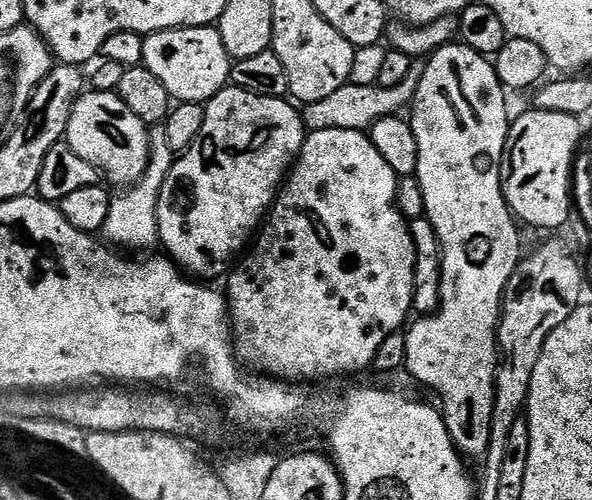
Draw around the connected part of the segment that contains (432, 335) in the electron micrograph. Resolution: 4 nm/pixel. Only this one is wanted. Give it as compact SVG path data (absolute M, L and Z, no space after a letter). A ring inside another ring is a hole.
M464 44L441 46L428 55L423 78L411 105L411 125L419 144L417 182L423 192L425 217L431 220L441 245L441 305L432 316L421 316L405 334L407 360L404 369L417 382L437 386L445 394L443 417L453 424L456 418L477 418L477 434L453 434L453 446L462 459L484 459L491 444L491 416L495 408L495 384L499 351L495 323L501 313L507 275L516 270L523 257L519 223L501 191L501 161L509 138L511 113L505 107L507 91L497 75L496 65L486 55ZM465 314L473 323L465 323ZM477 382L477 390L468 390Z

